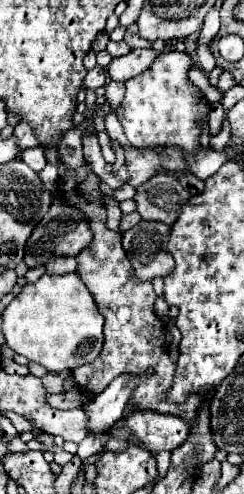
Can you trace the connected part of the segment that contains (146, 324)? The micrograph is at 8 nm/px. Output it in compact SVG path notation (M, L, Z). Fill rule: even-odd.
M89 165L79 167L75 173L69 171L69 177L79 177L79 195L67 191L65 197L71 205L79 207L87 215L87 219L91 223L91 231L95 233L91 245L75 257L77 273L83 279L83 283L87 285L87 289L91 291L91 295L95 297L97 307L99 307L101 315L105 317L105 343L103 343L99 357L93 363L81 365L71 371L77 387L83 387L85 391L97 395L115 377L119 377L123 373L131 373L131 375L139 377L137 395L133 395L129 401L129 405L135 407L135 411L147 409L147 411L177 415L181 419L195 421L199 405L201 405L201 397L191 395L191 397L187 397L185 405L167 403L167 399L165 399L167 389L171 389L171 385L173 385L175 363L165 353L165 335L163 335L165 323L153 311L153 303L155 303L157 295L153 291L151 281L139 281L135 277L135 271L131 269L131 263L127 261L127 255L121 247L121 233L109 231L105 225L107 211L101 203L101 193L97 189L99 177L91 171ZM147 369L153 369L151 377L145 375Z

